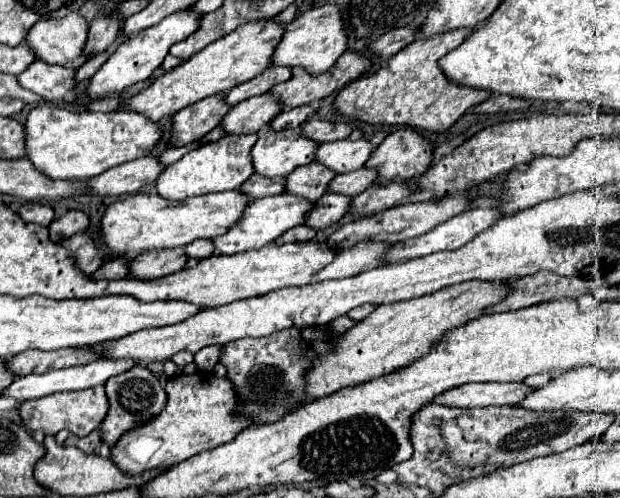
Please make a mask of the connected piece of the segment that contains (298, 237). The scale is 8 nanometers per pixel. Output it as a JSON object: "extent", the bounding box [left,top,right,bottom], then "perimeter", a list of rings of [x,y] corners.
{"extent":[274,225,316,245],"perimeter":[[[300,225],[300,227],[292,227],[292,229],[286,231],[284,235],[280,235],[274,243],[276,243],[276,245],[286,245],[286,243],[296,243],[296,241],[310,241],[310,239],[314,239],[314,237],[316,237],[316,231],[314,231],[314,229]]]}

